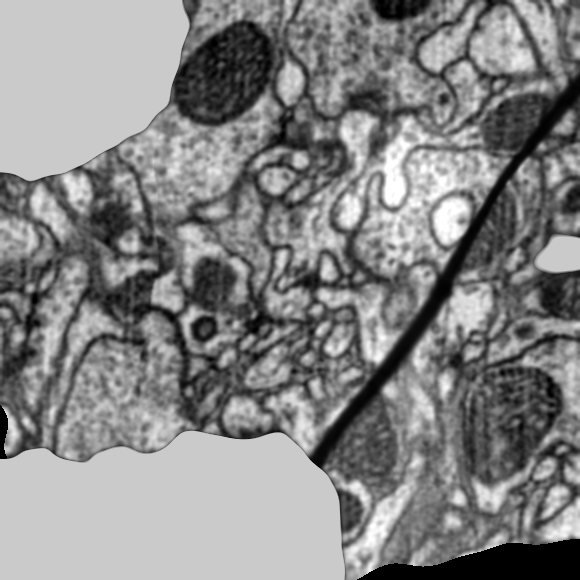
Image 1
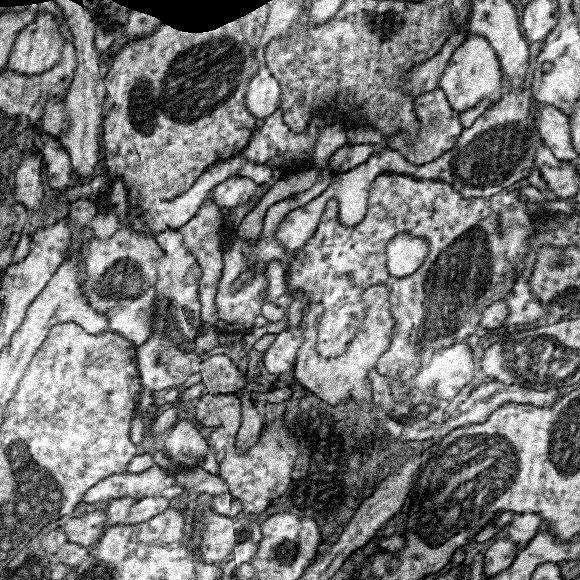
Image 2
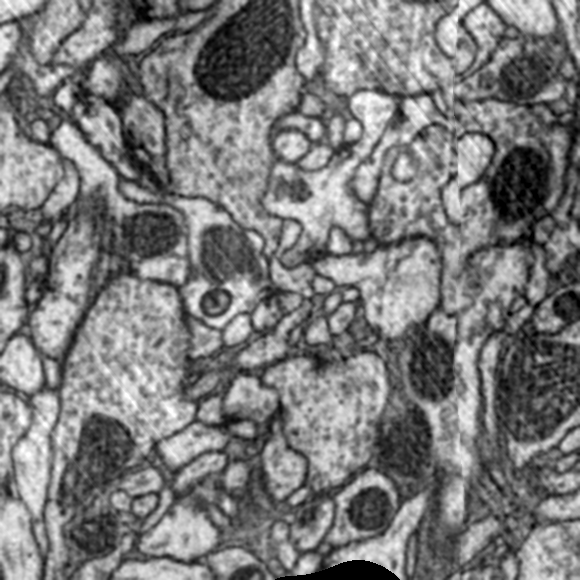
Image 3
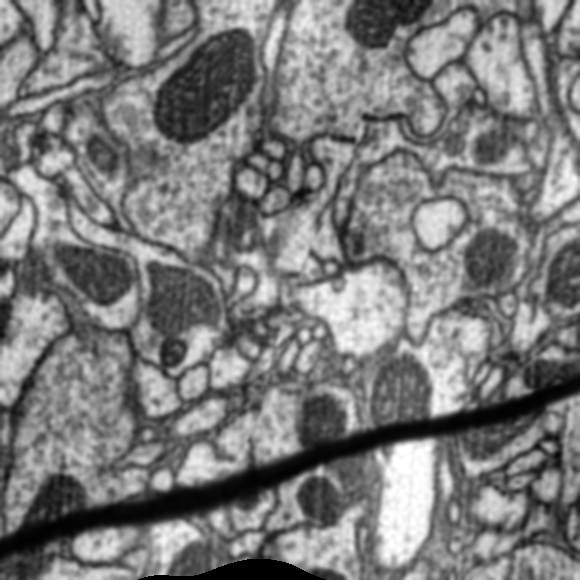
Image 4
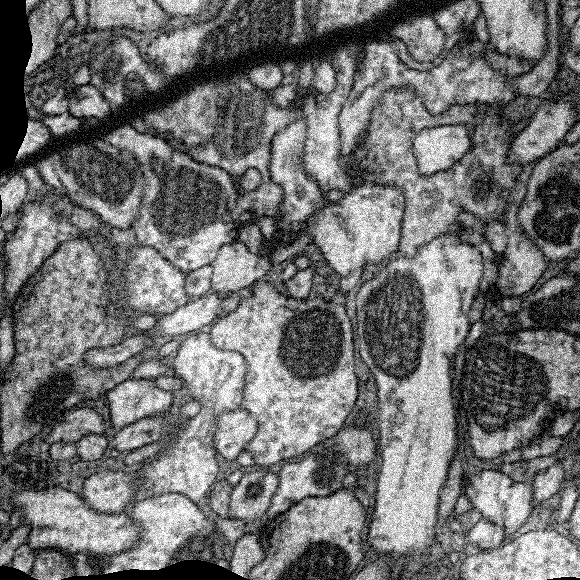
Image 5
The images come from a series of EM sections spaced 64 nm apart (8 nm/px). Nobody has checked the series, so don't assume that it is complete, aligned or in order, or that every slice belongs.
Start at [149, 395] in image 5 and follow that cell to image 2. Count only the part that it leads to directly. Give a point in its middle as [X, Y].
[154, 482]

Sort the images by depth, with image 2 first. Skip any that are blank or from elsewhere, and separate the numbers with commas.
2, 1, 3, 4, 5

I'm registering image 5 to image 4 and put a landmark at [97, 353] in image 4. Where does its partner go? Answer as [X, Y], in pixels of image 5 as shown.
[104, 253]

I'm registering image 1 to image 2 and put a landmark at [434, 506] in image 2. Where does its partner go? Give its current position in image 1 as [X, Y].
[481, 450]

